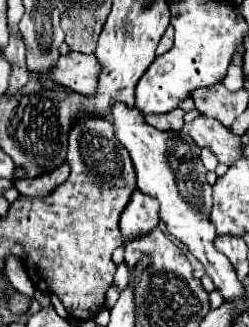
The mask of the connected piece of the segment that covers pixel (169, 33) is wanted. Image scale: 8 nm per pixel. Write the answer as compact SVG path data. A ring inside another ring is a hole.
M170 26L166 32L164 32L164 36L162 36L162 40L160 40L158 44L158 50L156 50L156 54L160 56L160 54L166 54L170 48L173 47L174 43L174 28Z

